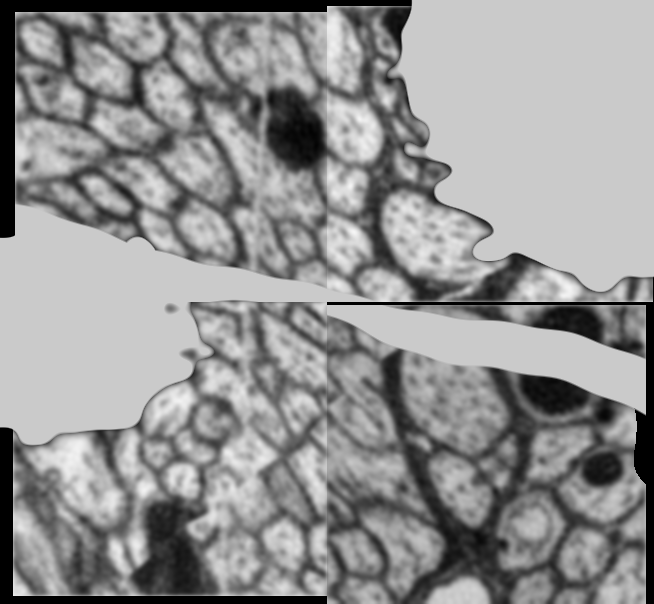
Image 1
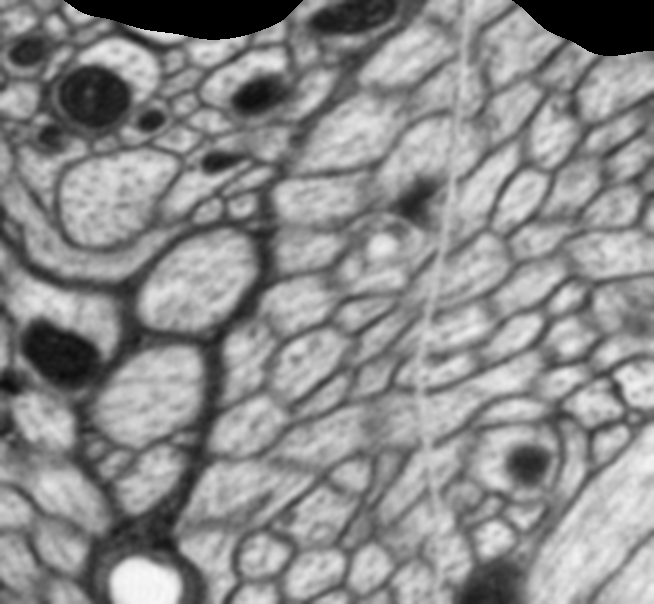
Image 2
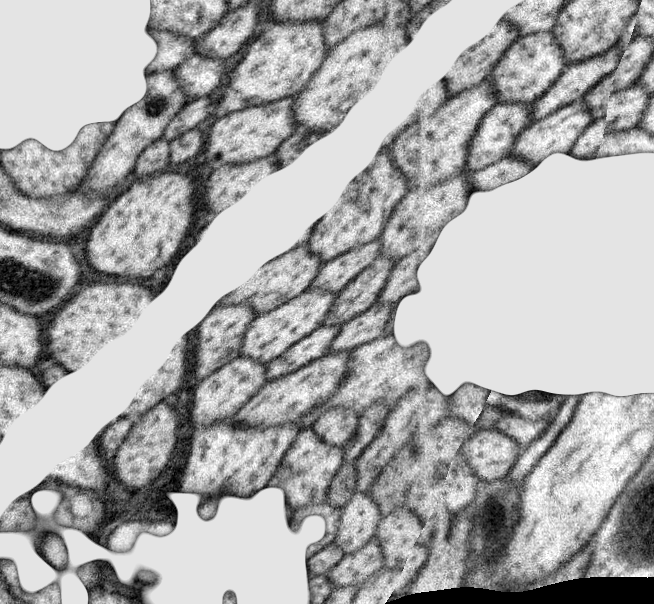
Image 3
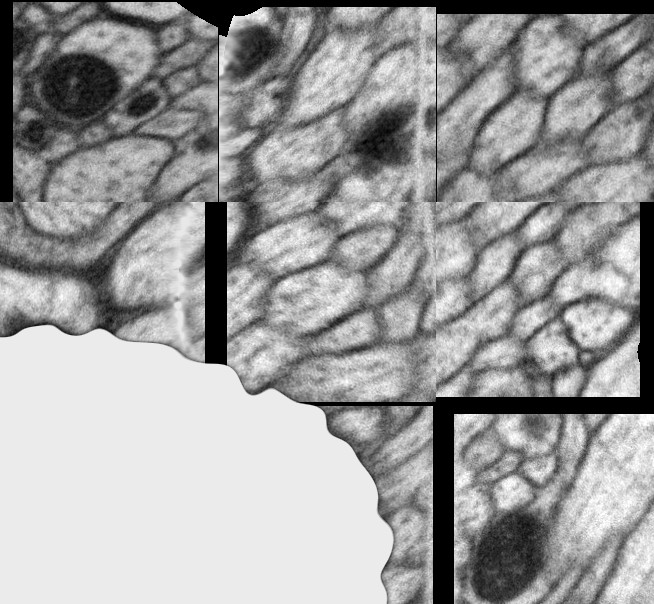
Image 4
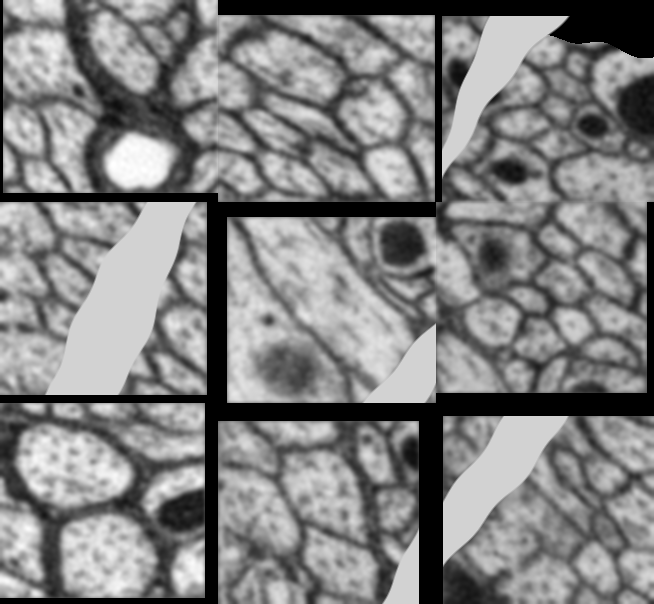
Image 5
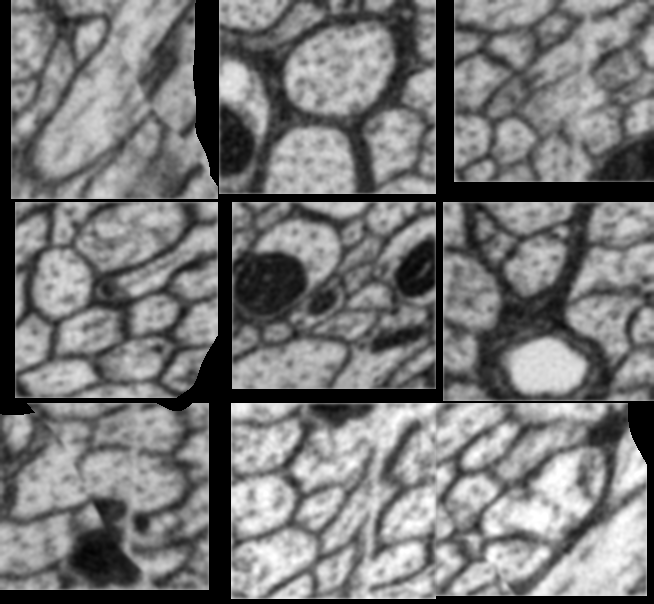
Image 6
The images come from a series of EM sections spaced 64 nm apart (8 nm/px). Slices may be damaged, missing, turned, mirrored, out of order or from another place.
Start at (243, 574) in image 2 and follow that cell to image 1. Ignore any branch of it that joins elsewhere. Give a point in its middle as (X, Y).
(361, 556)

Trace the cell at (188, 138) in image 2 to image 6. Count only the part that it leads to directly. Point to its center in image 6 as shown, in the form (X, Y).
(350, 325)

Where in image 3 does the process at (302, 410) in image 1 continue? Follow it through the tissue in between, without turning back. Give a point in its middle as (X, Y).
(338, 427)

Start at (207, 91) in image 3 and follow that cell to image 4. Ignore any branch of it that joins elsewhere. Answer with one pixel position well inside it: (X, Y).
(262, 104)

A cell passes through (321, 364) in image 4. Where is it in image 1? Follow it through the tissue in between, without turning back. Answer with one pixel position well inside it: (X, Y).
(295, 358)

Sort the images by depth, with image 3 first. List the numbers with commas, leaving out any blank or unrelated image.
3, 5, 2, 4, 6, 1

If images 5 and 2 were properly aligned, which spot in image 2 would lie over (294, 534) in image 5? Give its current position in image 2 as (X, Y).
(372, 186)

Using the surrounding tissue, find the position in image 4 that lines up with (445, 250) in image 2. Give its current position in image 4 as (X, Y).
(422, 185)

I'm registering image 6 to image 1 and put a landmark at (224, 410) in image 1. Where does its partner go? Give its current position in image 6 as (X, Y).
(610, 57)

